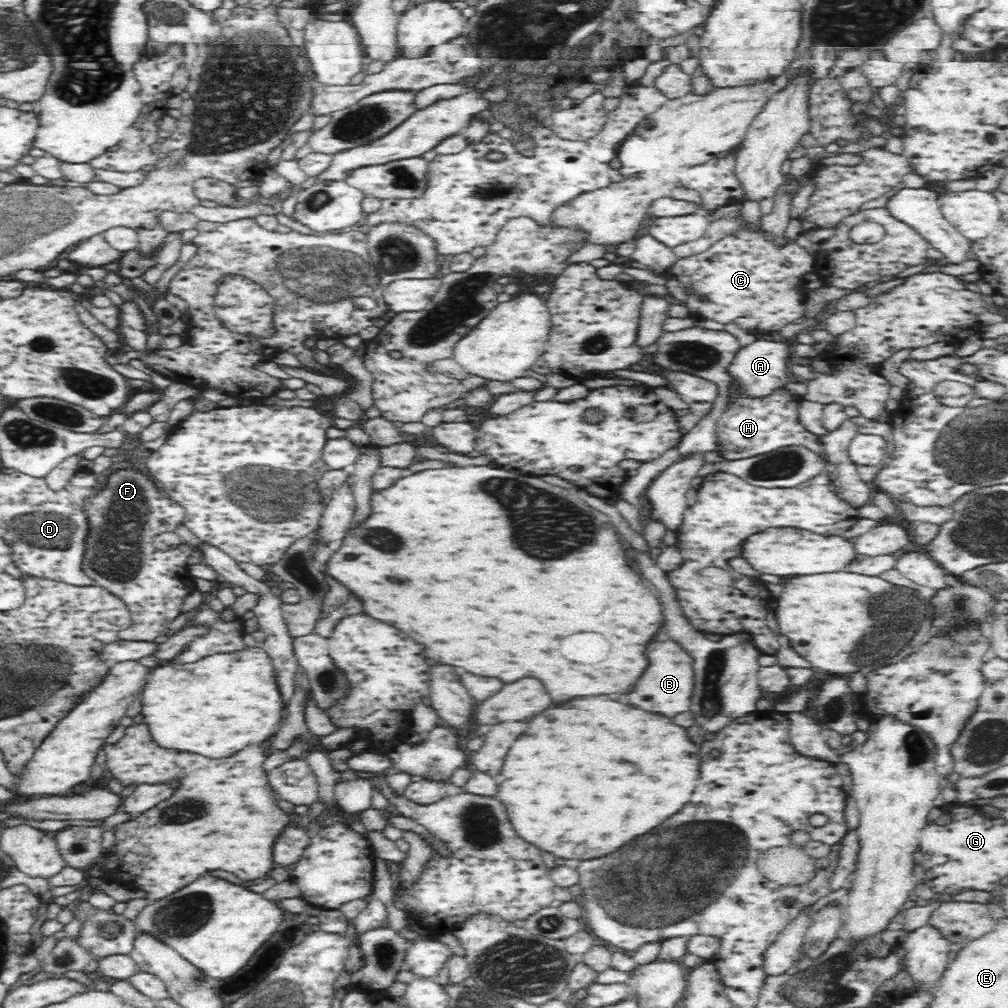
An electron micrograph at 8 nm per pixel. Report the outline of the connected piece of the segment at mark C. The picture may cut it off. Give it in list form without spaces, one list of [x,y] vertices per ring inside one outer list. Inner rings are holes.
[[[760,228],[742,230],[736,236],[722,238],[706,252],[676,259],[668,270],[662,272],[666,278],[666,290],[670,290],[666,298],[686,306],[694,316],[718,324],[734,322],[740,330],[750,334],[778,332],[804,314],[804,299],[810,284],[802,280],[810,280],[810,276],[802,274],[812,272],[814,256],[794,242],[776,246]],[[684,286],[694,286],[696,294],[686,296]]]

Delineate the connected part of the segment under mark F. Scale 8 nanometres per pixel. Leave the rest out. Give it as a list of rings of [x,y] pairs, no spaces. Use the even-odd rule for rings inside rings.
[[[120,468],[114,470],[107,478],[106,490],[98,494],[98,498],[86,500],[85,512],[90,518],[90,534],[86,540],[86,552],[82,562],[83,571],[102,588],[108,589],[114,596],[132,610],[132,616],[138,612],[158,612],[164,618],[174,620],[179,612],[196,599],[196,587],[187,567],[194,556],[192,547],[186,542],[170,550],[160,550],[152,545],[153,538],[162,532],[174,532],[182,524],[185,510],[164,498],[149,477],[136,468]]]

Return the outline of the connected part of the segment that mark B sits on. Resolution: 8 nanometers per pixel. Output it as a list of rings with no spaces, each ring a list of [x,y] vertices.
[[[664,642],[660,646],[654,646],[650,650],[650,670],[642,674],[642,682],[638,682],[636,692],[630,694],[630,704],[636,706],[638,710],[654,712],[666,718],[672,718],[676,714],[682,714],[690,706],[690,690],[693,687],[692,674],[690,674],[690,658],[674,646],[674,642]]]

